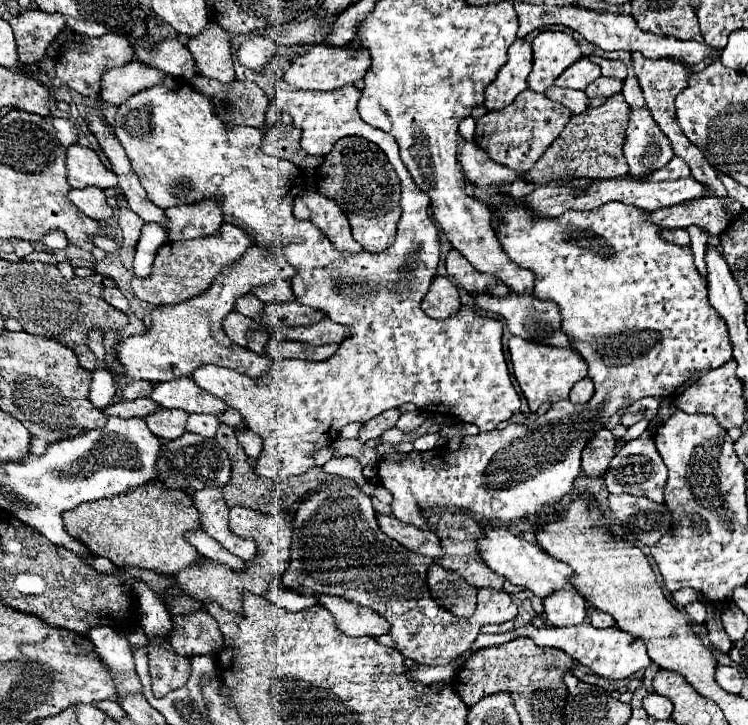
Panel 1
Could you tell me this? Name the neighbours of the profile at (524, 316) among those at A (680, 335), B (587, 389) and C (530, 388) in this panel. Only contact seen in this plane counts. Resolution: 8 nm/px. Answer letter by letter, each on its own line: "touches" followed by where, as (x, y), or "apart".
A: touches (559, 316)
B: apart
C: touches (539, 342)

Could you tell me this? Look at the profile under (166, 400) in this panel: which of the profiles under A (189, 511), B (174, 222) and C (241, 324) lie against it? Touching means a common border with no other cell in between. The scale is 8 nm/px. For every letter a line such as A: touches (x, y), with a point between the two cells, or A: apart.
A: apart
B: apart
C: apart

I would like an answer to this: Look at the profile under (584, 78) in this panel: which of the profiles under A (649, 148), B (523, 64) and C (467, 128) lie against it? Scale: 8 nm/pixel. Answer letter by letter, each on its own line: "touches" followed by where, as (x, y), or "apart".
A: apart
B: apart
C: apart

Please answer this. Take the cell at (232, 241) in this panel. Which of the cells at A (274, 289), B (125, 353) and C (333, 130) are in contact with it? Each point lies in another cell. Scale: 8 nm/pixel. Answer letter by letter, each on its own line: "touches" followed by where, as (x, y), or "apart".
A: apart
B: touches (211, 282)
C: touches (243, 230)

